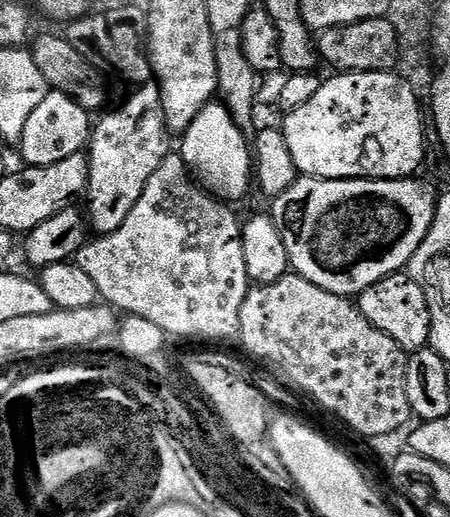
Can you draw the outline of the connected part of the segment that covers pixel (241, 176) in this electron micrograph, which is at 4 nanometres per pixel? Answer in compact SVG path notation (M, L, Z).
M213 100L208 103L198 116L194 116L194 124L182 135L184 143L178 147L178 153L188 165L189 171L197 182L214 198L221 202L237 204L254 186L254 150L246 139L245 131L234 124L230 112L223 102Z

